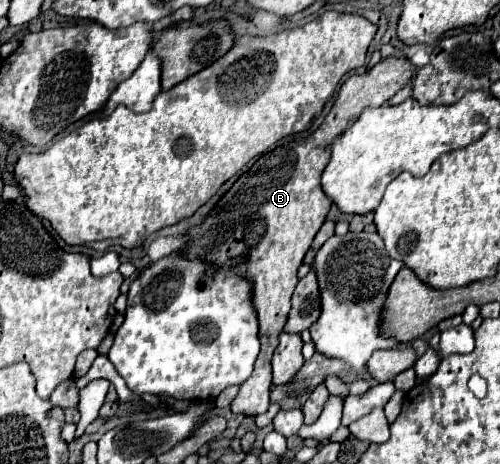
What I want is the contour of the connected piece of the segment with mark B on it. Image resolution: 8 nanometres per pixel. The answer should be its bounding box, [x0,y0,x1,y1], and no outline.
[178,58,416,416]

